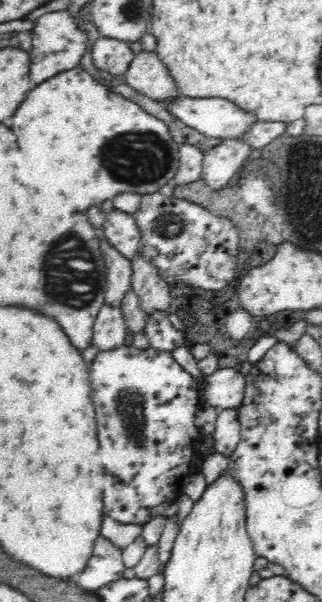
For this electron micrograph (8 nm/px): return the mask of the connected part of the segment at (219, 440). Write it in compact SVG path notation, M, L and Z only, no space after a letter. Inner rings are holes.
M240 407L221 409L217 413L216 429L214 432L215 446L214 450L230 457L242 436L240 423Z

